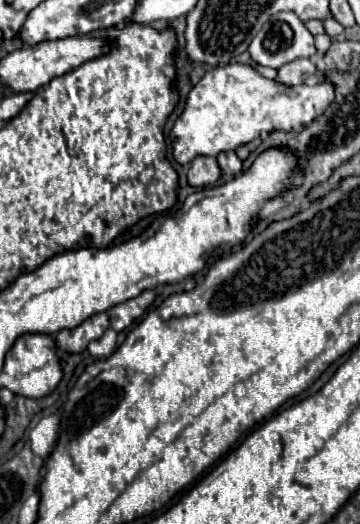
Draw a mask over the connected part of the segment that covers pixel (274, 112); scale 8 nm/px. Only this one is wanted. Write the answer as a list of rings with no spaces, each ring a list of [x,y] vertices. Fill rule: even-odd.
[[[238,62],[212,68],[190,90],[186,108],[174,122],[170,132],[174,158],[176,162],[186,164],[196,156],[218,156],[220,152],[236,150],[260,138],[262,132],[300,132],[328,110],[334,102],[334,92],[336,86],[328,80],[312,86],[286,86],[264,78],[252,66]]]

